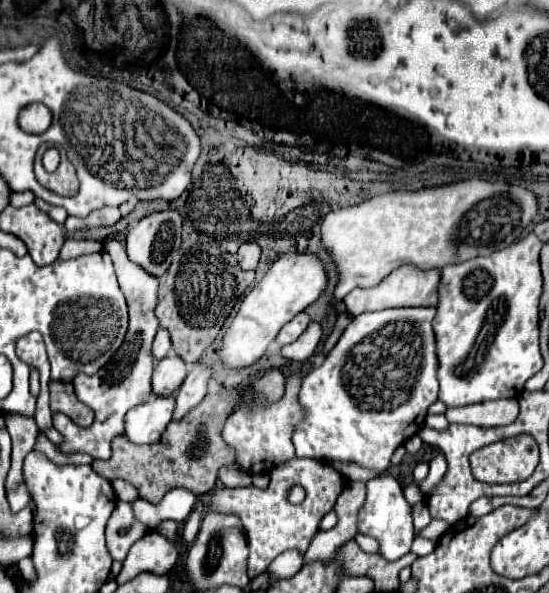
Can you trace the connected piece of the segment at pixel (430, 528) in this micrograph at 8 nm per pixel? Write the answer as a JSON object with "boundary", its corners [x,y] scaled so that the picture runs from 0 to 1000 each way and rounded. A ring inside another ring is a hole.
{"boundary":[[[787,877],[776,890],[769,890],[769,894],[765,894],[765,904],[772,904],[772,907],[780,907],[780,911],[798,914],[798,911],[801,911],[801,904],[805,904],[816,890],[820,890],[820,884],[812,884],[812,880],[805,880],[805,877]]]}

